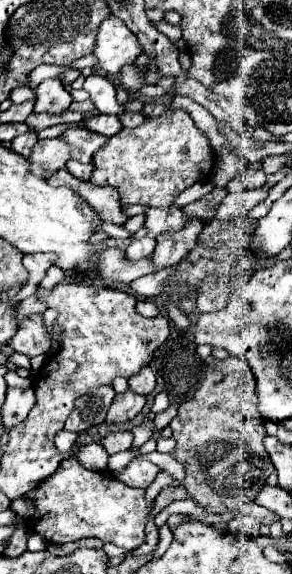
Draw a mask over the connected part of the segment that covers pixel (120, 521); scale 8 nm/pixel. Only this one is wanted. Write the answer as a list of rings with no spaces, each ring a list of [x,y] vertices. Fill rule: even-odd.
[[[73,455],[63,459],[59,469],[55,471],[55,475],[51,475],[51,479],[45,479],[43,483],[39,483],[39,487],[29,491],[25,497],[35,503],[35,513],[27,519],[27,527],[33,533],[41,535],[47,543],[63,545],[63,543],[77,541],[83,537],[97,537],[103,543],[113,543],[117,547],[123,547],[125,551],[133,551],[145,541],[143,529],[145,529],[145,523],[149,519],[149,511],[151,511],[151,505],[145,499],[145,491],[133,489],[133,487],[121,483],[109,471],[105,471],[105,473],[103,471],[89,471]]]

